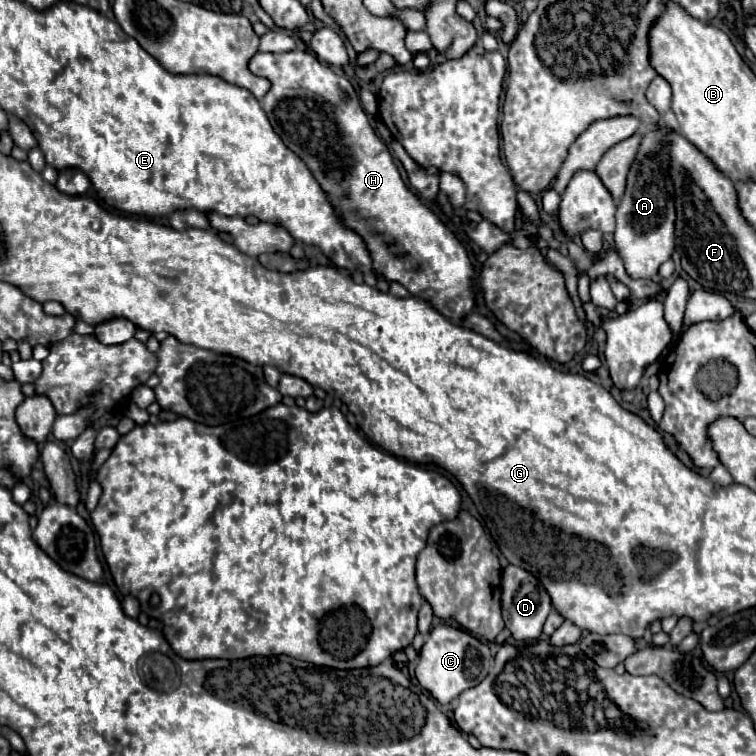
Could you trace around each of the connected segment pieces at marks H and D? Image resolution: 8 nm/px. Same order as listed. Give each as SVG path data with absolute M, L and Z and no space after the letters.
M301 50L277 54L277 58L275 54L257 52L249 60L249 70L271 82L271 90L261 100L261 104L271 120L273 130L281 136L285 146L299 154L309 166L321 188L327 192L343 224L365 240L371 252L375 274L389 282L403 284L413 296L429 302L445 318L459 324L475 308L475 292L471 280L473 266L469 262L469 256L461 242L453 236L453 232L439 220L439 216L405 186L397 166L393 164L391 152L369 126L353 84L347 78L337 76L327 64L319 62L309 52Z
M507 566L503 570L501 588L503 588L501 604L503 604L505 628L511 632L511 636L515 640L523 640L523 642L537 640L541 636L541 626L551 612L551 598L545 592L545 588L527 570L523 570L519 566Z

